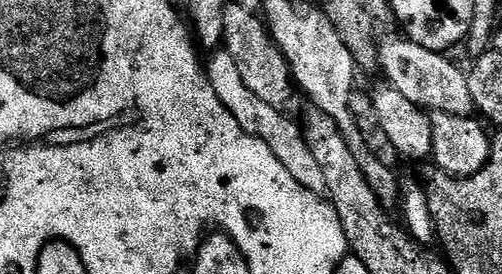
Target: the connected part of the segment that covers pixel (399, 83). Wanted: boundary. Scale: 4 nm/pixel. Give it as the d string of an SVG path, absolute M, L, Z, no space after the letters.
M391 35L379 43L379 66L386 82L394 87L401 97L413 101L413 105L428 112L449 113L450 115L476 114L477 108L471 92L471 80L466 70L462 71L455 63L447 60L446 54L430 51L417 45L412 39Z

